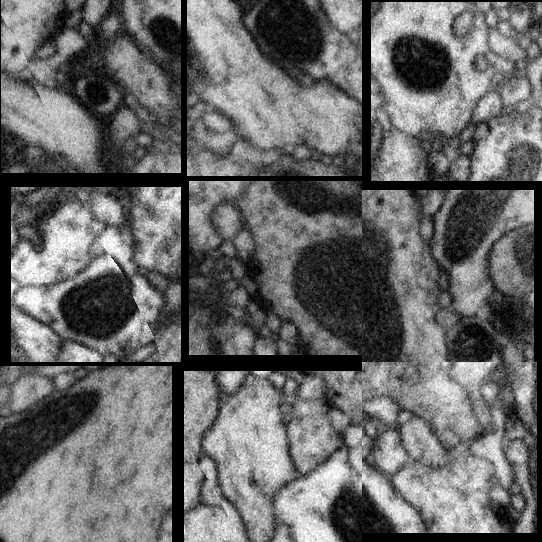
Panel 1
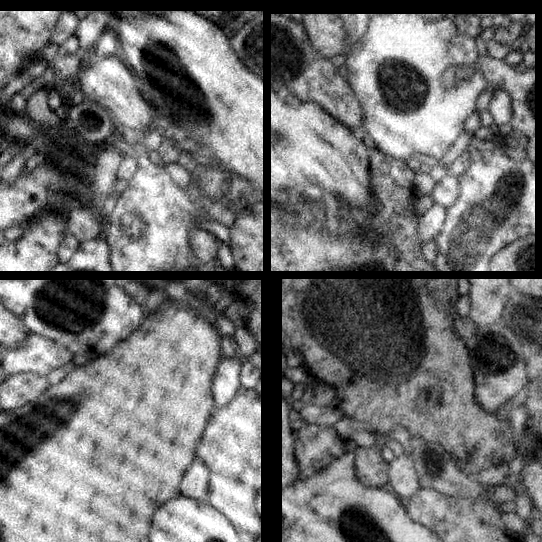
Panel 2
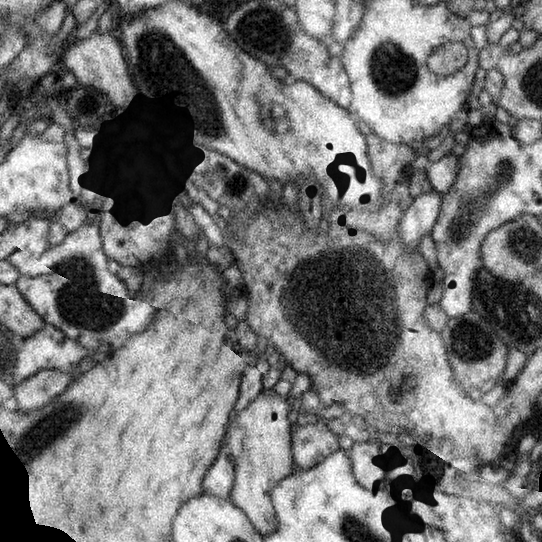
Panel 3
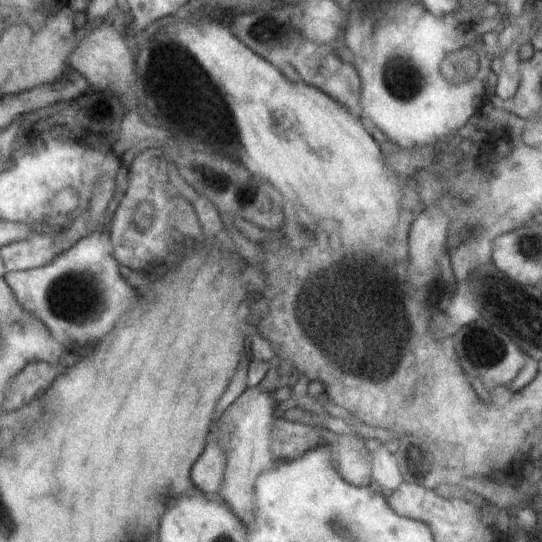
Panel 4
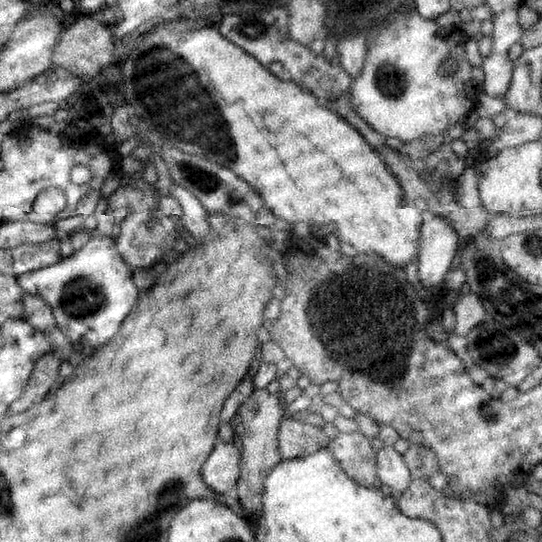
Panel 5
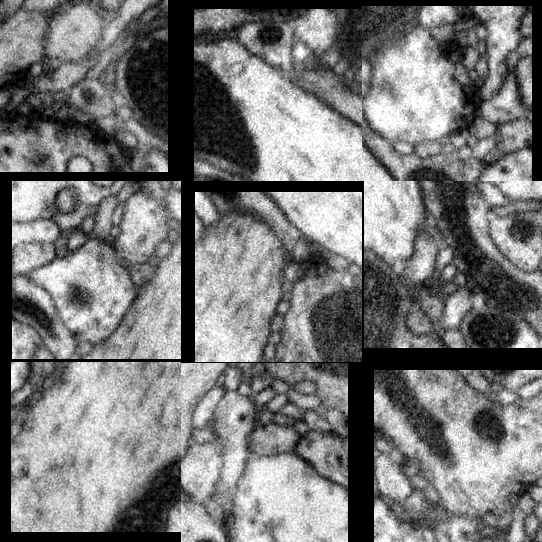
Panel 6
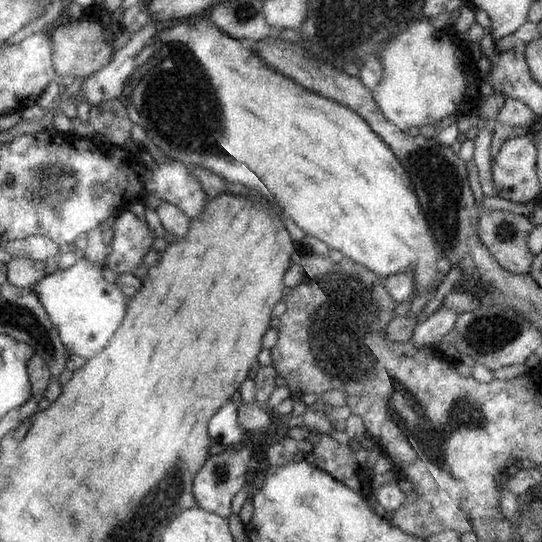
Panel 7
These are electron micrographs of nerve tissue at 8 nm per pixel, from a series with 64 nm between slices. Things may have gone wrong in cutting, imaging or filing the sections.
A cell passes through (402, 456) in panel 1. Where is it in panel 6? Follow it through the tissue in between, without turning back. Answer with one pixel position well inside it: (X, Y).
(391, 482)

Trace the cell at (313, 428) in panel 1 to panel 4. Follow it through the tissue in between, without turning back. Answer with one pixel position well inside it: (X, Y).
(290, 440)

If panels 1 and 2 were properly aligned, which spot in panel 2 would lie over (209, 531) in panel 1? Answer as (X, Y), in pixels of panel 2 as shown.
(192, 521)

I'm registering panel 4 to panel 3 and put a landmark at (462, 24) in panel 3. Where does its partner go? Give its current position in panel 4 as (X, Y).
(475, 29)

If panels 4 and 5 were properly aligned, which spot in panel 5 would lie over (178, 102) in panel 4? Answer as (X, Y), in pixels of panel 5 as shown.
(167, 102)

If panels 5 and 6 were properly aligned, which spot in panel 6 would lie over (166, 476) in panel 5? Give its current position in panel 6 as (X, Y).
(166, 466)

